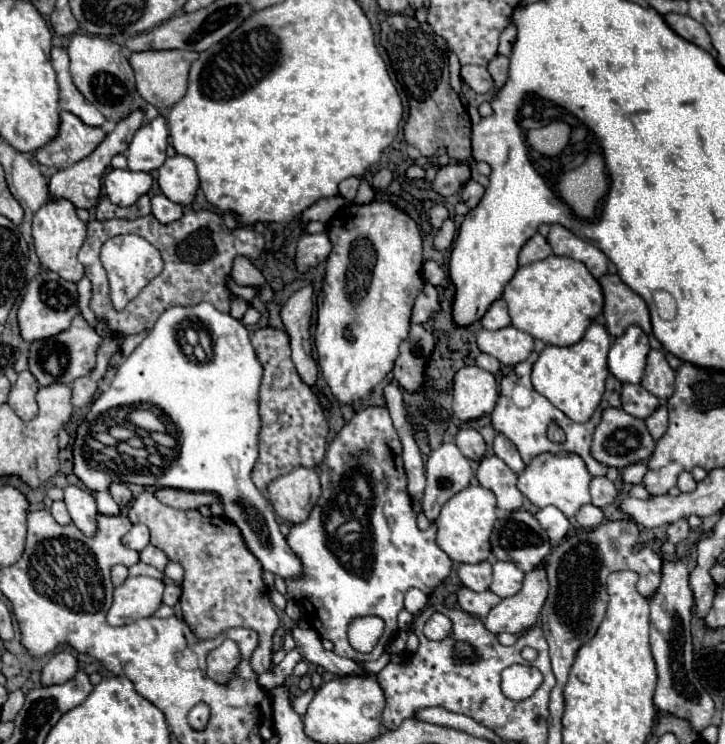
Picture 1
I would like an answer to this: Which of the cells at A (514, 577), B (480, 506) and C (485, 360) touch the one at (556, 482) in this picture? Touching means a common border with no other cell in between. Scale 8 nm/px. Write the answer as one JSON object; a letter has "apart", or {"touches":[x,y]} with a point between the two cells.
{"A":"apart","B":"apart","C":"apart"}

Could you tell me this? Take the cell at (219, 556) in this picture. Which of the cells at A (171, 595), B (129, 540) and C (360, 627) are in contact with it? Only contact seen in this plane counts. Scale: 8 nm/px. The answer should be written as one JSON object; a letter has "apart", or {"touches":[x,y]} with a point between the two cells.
{"A":{"touches":[181,594]},"B":{"touches":[146,527]},"C":"apart"}

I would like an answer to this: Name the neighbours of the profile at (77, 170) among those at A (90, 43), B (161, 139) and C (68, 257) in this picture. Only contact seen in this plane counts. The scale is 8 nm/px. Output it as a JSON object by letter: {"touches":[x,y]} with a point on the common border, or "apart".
{"A":{"touches":[129,115]},"B":{"touches":[133,136]},"C":{"touches":[65,198]}}

